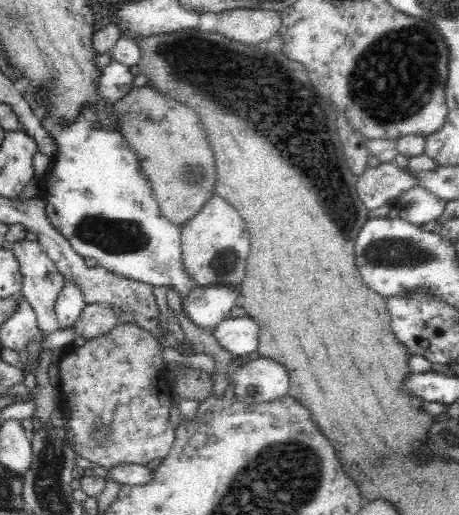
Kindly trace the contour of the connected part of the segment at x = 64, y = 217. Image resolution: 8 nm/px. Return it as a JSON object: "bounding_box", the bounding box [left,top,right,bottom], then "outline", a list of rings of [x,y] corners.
{"bounding_box":[40,102,194,296],"outline":[[[84,102],[78,116],[56,133],[56,154],[40,184],[42,205],[46,220],[66,238],[72,249],[82,258],[94,258],[97,266],[152,286],[174,286],[181,296],[194,288],[190,275],[182,268],[181,229],[174,226],[162,214],[153,197],[150,181],[141,171],[136,152],[129,142],[114,128],[105,128],[99,123],[95,106]]]}

